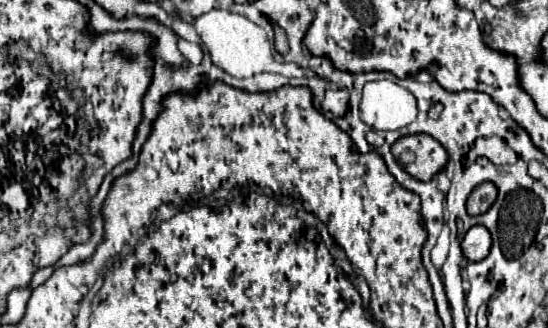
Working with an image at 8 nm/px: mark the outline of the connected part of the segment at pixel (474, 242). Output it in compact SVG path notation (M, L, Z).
M474 225L464 235L462 251L464 251L464 257L468 261L482 261L482 259L486 259L486 255L490 253L490 247L492 247L490 231L486 231L486 227L482 227L482 225Z

